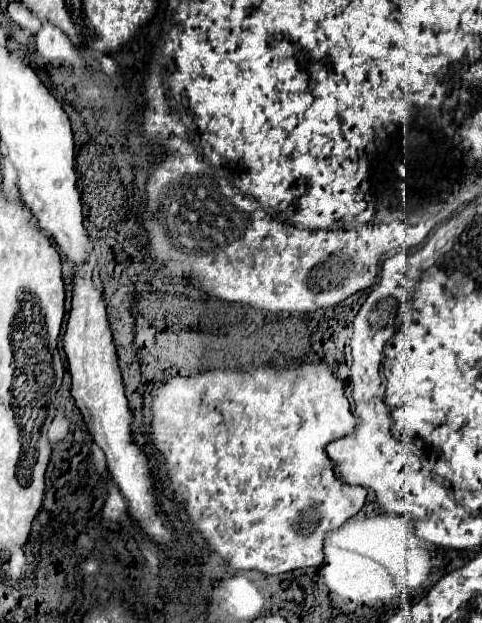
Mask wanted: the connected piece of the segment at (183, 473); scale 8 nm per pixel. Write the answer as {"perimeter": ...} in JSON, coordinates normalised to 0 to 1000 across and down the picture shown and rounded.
{"perimeter":[[[647,583],[647,586],[627,586],[627,589],[610,589],[610,586],[589,586],[589,587],[598,587],[598,589],[581,589],[581,591],[583,591],[583,594],[589,594],[589,596],[568,596],[568,594],[579,594],[579,592],[577,592],[577,589],[568,589],[568,586],[562,586],[562,587],[560,587],[560,589],[533,589],[533,591],[531,591],[531,592],[527,592],[527,594],[523,594],[523,596],[517,596],[517,597],[481,597],[481,596],[471,596],[471,594],[456,594],[456,592],[450,592],[450,594],[436,594],[436,596],[429,596],[429,597],[427,597],[427,599],[417,599],[417,600],[415,600],[415,602],[407,602],[407,604],[392,604],[392,605],[378,605],[378,604],[367,604],[367,605],[353,605],[353,607],[351,607],[351,608],[349,608],[349,610],[346,610],[346,613],[344,613],[344,615],[349,615],[349,612],[353,612],[353,608],[365,608],[365,612],[361,612],[361,615],[357,615],[357,618],[344,618],[344,621],[340,621],[340,624],[336,624],[336,628],[332,628],[332,631],[328,631],[328,637],[324,637],[324,640],[344,640],[344,657],[340,657],[340,650],[336,650],[336,653],[332,653],[332,647],[340,647],[340,644],[324,644],[324,647],[328,647],[328,650],[324,650],[324,657],[315,657],[315,661],[317,661],[317,673],[315,673],[315,677],[313,677],[313,689],[311,689],[311,693],[309,693],[309,703],[311,703],[311,708],[313,708],[313,709],[315,709],[315,713],[317,713],[317,714],[320,714],[320,716],[322,716],[322,719],[324,719],[324,722],[326,722],[326,724],[328,724],[328,726],[330,726],[330,724],[336,724],[336,730],[340,730],[340,740],[344,740],[344,753],[349,753],[349,762],[353,762],[353,769],[357,769],[357,782],[361,782],[361,788],[365,788],[365,791],[369,791],[369,798],[373,798],[373,801],[378,801],[378,804],[382,804],[382,814],[386,814],[386,820],[390,820],[390,827],[394,827],[394,836],[398,836],[398,839],[402,839],[402,846],[407,846],[407,849],[411,849],[411,852],[415,852],[415,856],[423,856],[423,865],[427,865],[427,872],[432,872],[432,875],[436,875],[436,878],[440,878],[440,881],[444,881],[444,884],[448,884],[448,888],[452,888],[452,891],[456,891],[456,894],[461,894],[461,897],[465,897],[465,900],[469,900],[469,904],[473,904],[473,907],[477,907],[477,910],[481,910],[481,913],[506,913],[506,917],[510,917],[510,913],[535,913],[535,917],[544,917],[544,920],[552,920],[552,923],[581,923],[581,920],[593,920],[593,917],[606,917],[606,913],[622,913],[622,910],[647,910],[647,907],[664,907],[664,904],[668,904],[668,897],[672,897],[672,884],[668,884],[668,881],[672,881],[672,865],[676,865],[676,859],[680,859],[680,856],[685,856],[685,852],[697,852],[697,849],[701,849],[701,846],[710,846],[710,843],[714,843],[714,839],[718,839],[718,836],[722,836],[722,833],[726,833],[726,830],[734,830],[734,827],[739,827],[739,823],[743,823],[743,820],[747,820],[747,817],[751,817],[751,811],[755,811],[755,804],[759,804],[759,785],[755,785],[755,782],[734,782],[734,778],[722,778],[722,775],[718,775],[718,772],[710,772],[710,769],[701,769],[701,766],[697,766],[697,756],[693,756],[693,743],[689,743],[689,737],[685,737],[685,734],[680,734],[680,727],[676,727],[676,714],[680,714],[680,711],[685,711],[685,708],[693,708],[693,705],[701,705],[701,701],[714,701],[714,698],[730,698],[730,695],[734,695],[734,689],[739,689],[739,669],[734,669],[734,666],[730,666],[730,660],[726,660],[726,650],[722,650],[722,640],[718,640],[718,637],[714,637],[714,618],[710,618],[710,615],[705,615],[705,612],[701,612],[701,608],[697,608],[697,605],[689,605],[689,599],[685,599],[685,592],[680,592],[680,589],[676,589],[676,586],[651,586],[651,583]]]}

